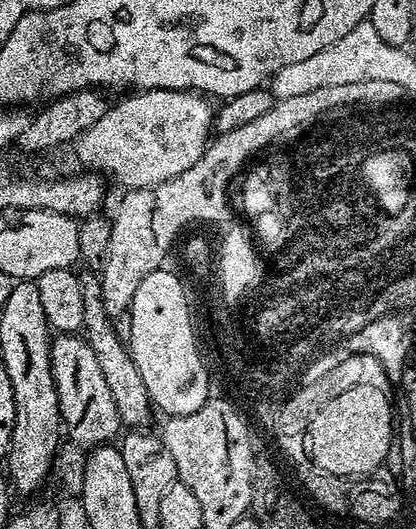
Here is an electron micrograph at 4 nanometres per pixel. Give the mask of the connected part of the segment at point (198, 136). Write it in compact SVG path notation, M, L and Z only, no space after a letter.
M144 89L123 96L119 105L111 104L104 119L84 131L73 146L81 168L111 177L123 190L152 188L187 171L200 159L212 137L212 105L205 96L185 89Z

